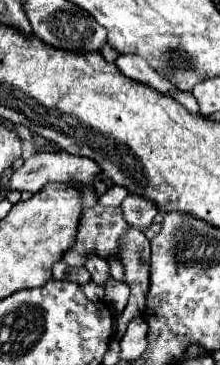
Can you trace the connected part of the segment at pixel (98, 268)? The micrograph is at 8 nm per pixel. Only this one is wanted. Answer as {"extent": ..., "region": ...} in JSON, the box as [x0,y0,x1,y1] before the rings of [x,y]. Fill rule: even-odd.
{"extent":[85,256,111,288],"region":[[[91,256],[91,258],[87,260],[85,268],[89,270],[89,274],[91,274],[93,282],[95,282],[95,284],[99,284],[101,288],[105,288],[107,280],[111,278],[111,272],[109,272],[109,264],[107,264],[103,258],[95,258],[95,256]]]}

